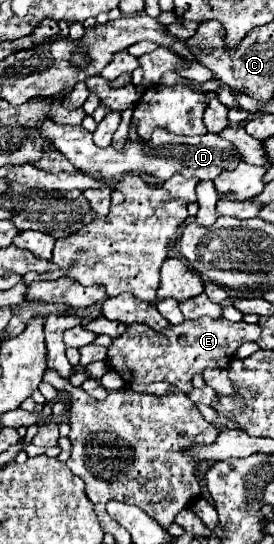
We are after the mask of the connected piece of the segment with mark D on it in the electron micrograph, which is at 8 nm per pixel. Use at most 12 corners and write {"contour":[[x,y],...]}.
{"contour":[[45,120],[39,136],[71,164],[109,180],[143,172],[215,180],[243,158],[219,134],[97,148],[81,126]]}

